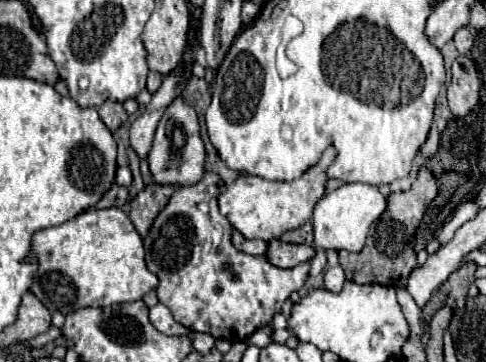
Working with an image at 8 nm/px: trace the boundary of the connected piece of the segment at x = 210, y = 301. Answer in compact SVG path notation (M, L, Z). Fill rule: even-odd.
M205 171L199 183L177 187L167 207L153 221L147 237L143 239L143 245L147 269L159 277L157 297L173 313L175 321L193 331L209 333L215 339L227 339L231 343L237 343L245 341L255 329L267 325L271 321L271 315L281 311L283 299L287 299L293 291L299 291L303 287L309 275L311 261L303 261L293 269L279 269L273 267L267 261L267 257L251 257L237 251L231 243L229 221L225 217L221 221L217 202L221 191L223 181L217 173L211 171Z

